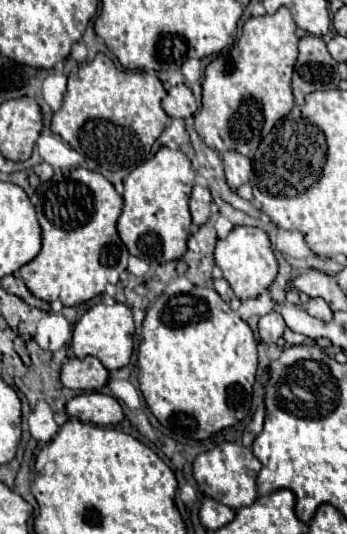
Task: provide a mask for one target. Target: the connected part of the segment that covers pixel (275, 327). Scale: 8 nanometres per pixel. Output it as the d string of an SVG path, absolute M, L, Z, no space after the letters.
M270 312L260 318L258 332L266 344L276 342L284 334L284 330L286 330L286 322L282 320L282 316L278 316L278 312Z

